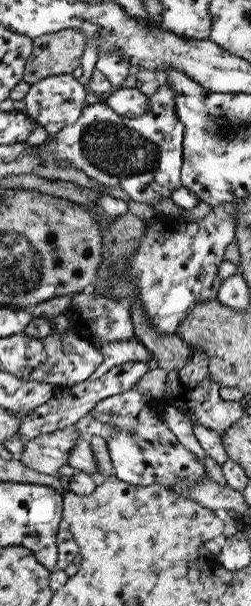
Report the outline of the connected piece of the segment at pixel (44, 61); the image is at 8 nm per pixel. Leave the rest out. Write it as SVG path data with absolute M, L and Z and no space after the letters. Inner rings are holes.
M75 28L36 37L32 40L22 81L31 85L49 76L71 74L79 65L85 42L85 35Z

